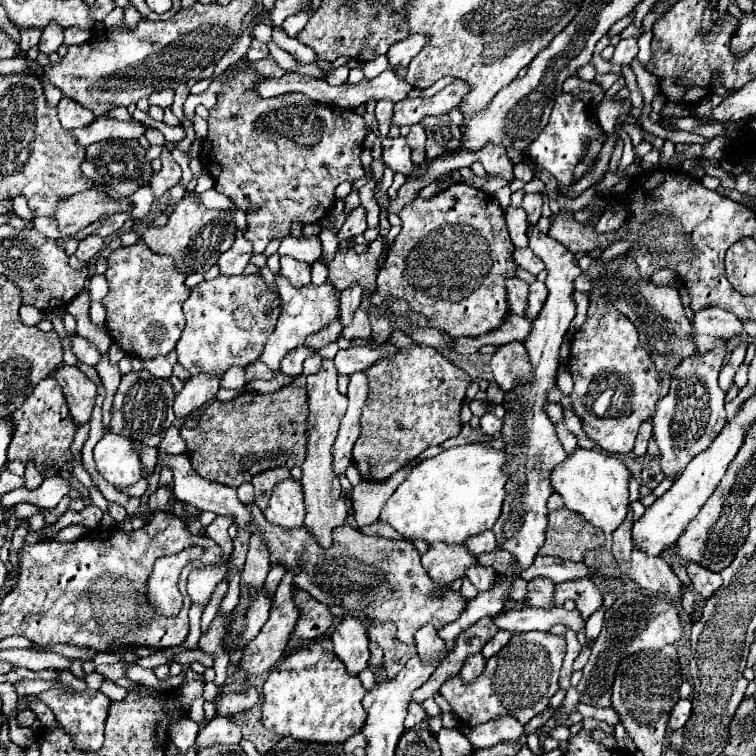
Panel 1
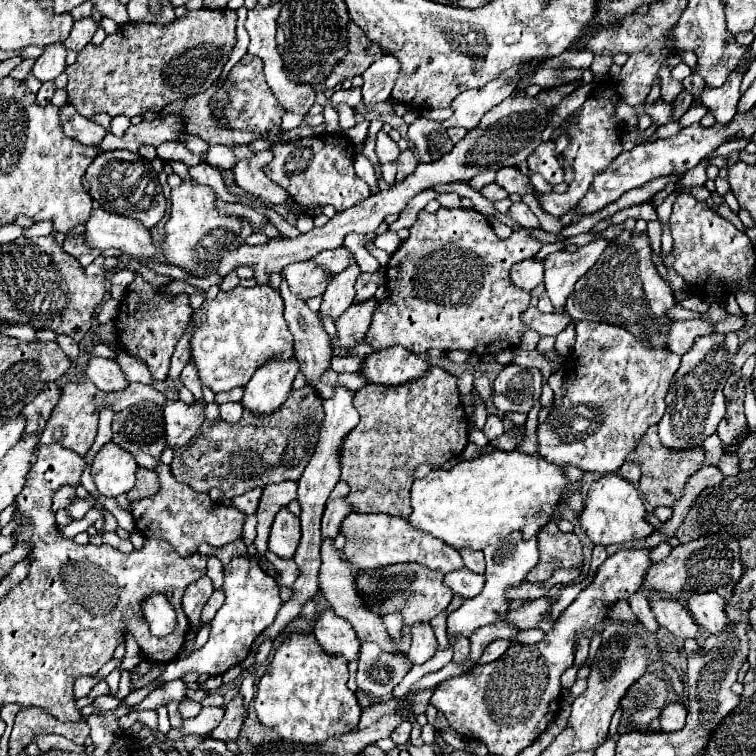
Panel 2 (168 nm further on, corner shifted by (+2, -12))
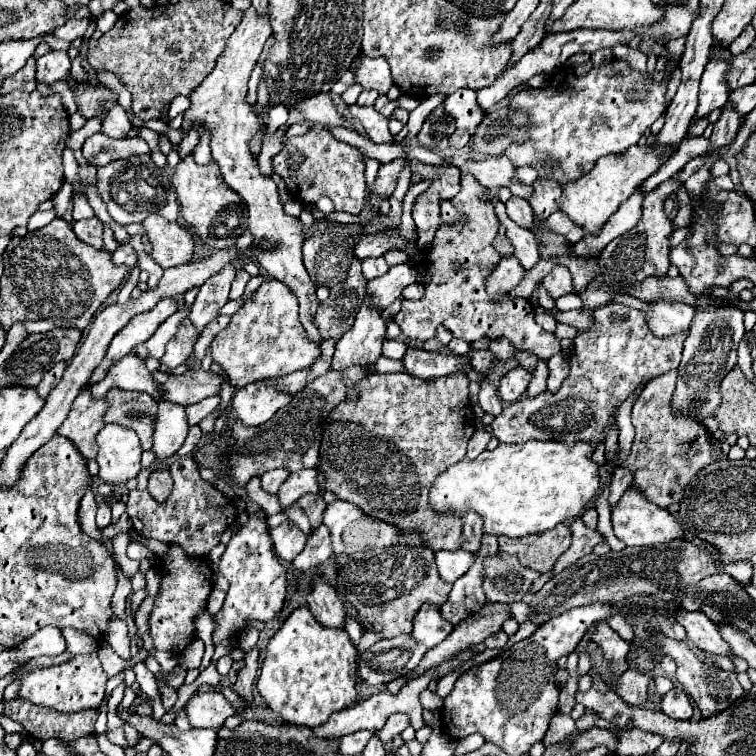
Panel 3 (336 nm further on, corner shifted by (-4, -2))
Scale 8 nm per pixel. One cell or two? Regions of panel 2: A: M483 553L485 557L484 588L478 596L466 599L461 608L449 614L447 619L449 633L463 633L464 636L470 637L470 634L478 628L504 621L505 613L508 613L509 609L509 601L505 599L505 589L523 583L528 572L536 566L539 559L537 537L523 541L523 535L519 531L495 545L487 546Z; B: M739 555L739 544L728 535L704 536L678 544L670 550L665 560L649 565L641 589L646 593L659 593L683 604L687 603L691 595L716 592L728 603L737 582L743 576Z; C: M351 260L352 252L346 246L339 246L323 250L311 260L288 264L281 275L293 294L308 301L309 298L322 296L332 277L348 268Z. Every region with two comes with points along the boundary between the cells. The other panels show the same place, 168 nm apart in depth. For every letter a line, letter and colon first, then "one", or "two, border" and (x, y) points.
A: one
B: one
C: two, border (313, 258), (323, 267), (334, 275)

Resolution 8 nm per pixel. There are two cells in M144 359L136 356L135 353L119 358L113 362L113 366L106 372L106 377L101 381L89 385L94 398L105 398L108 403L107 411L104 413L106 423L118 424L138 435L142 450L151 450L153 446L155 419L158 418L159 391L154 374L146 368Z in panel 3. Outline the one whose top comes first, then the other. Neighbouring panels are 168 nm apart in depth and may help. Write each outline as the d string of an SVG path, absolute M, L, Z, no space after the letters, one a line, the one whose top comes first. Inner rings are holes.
M135 353L119 358L113 362L113 366L106 372L106 377L101 381L89 385L91 394L94 398L105 398L106 393L113 388L119 390L146 392L150 397L158 399L159 391L154 374L146 368L144 359L136 356Z
M119 388L109 390L105 399L108 403L104 413L106 423L134 430L140 439L142 450L151 450L159 402L146 392L125 391Z

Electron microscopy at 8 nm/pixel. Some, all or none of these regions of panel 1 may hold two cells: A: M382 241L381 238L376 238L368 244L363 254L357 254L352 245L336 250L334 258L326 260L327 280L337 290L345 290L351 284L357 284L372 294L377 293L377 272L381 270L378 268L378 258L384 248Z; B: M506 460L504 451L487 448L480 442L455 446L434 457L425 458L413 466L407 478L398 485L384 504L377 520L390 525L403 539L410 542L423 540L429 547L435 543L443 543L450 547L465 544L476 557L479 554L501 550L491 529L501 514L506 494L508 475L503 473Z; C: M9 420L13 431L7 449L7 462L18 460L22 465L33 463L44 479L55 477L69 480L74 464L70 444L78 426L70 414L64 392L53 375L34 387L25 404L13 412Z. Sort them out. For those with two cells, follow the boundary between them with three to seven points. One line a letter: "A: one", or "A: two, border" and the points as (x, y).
A: one
B: two, border (490, 529), (485, 529), (480, 533), (472, 535), (465, 543)
C: one

